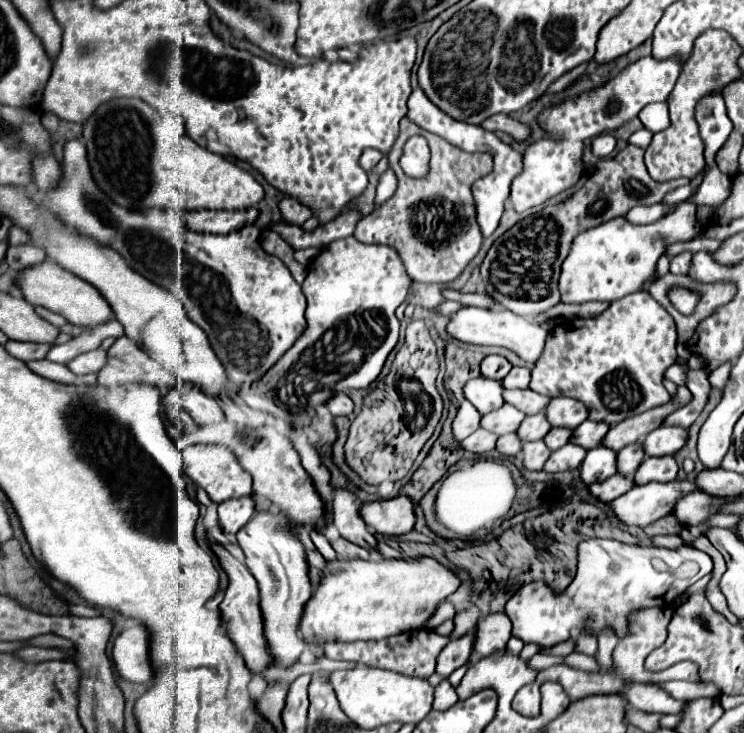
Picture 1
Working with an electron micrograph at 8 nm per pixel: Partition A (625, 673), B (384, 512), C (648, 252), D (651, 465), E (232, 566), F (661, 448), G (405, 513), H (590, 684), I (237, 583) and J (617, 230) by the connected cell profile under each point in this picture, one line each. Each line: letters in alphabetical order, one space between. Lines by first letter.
A H
B G
C J
D
E I
F

